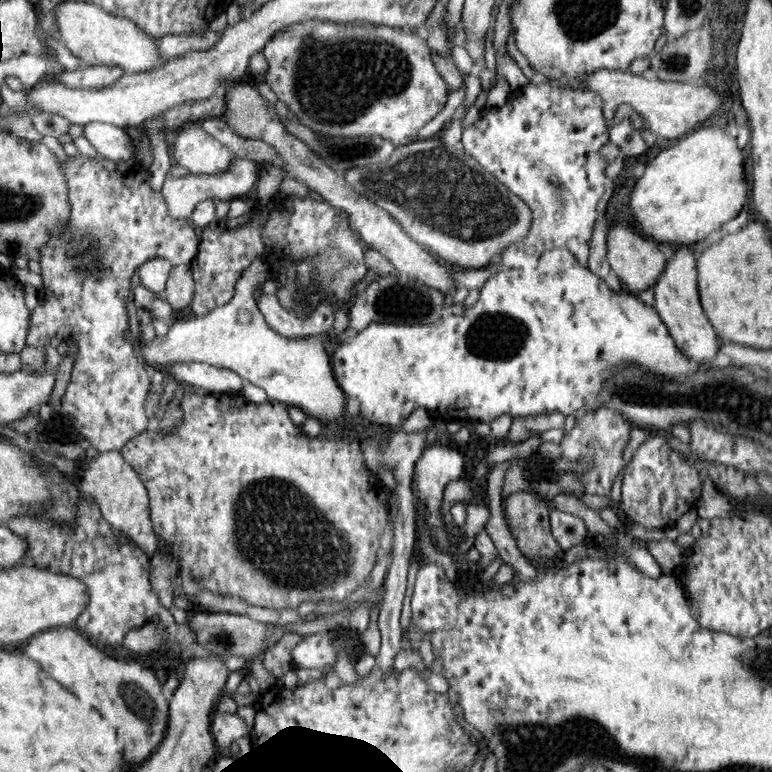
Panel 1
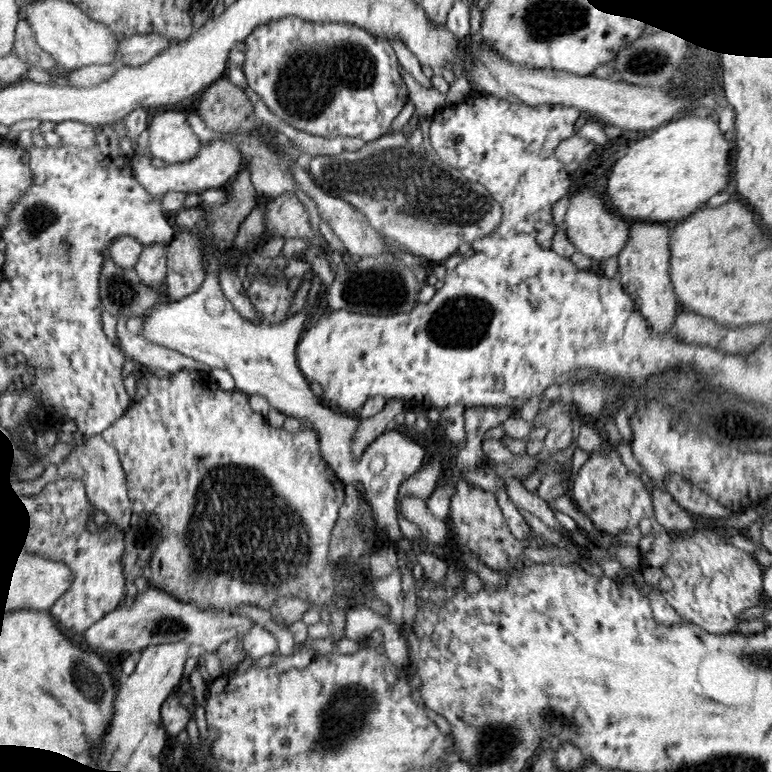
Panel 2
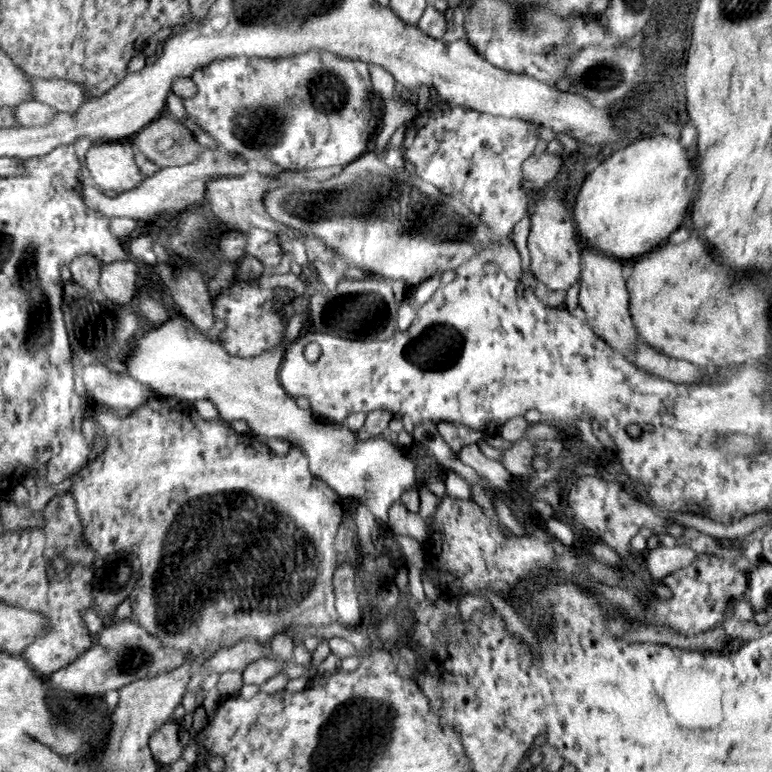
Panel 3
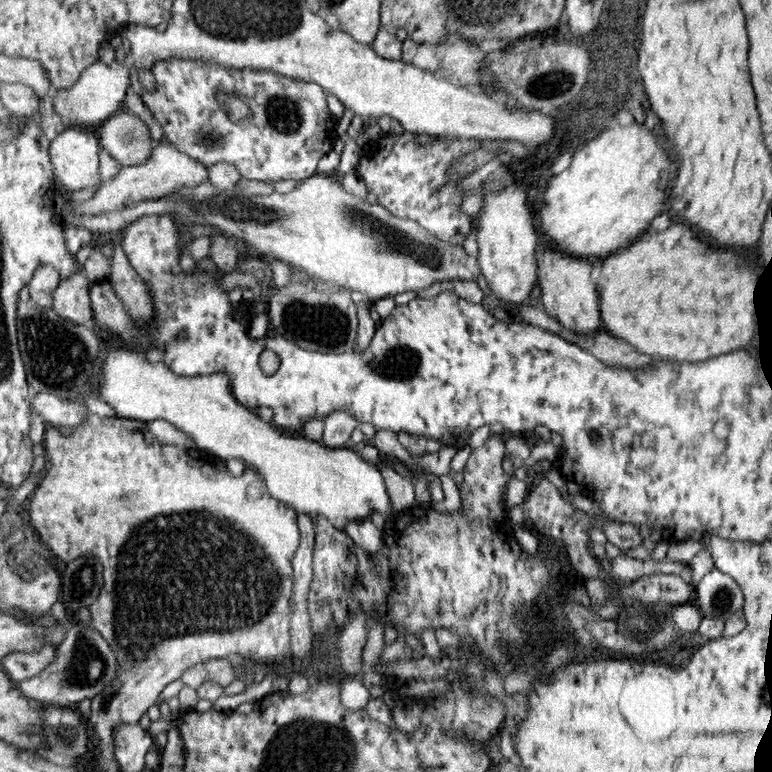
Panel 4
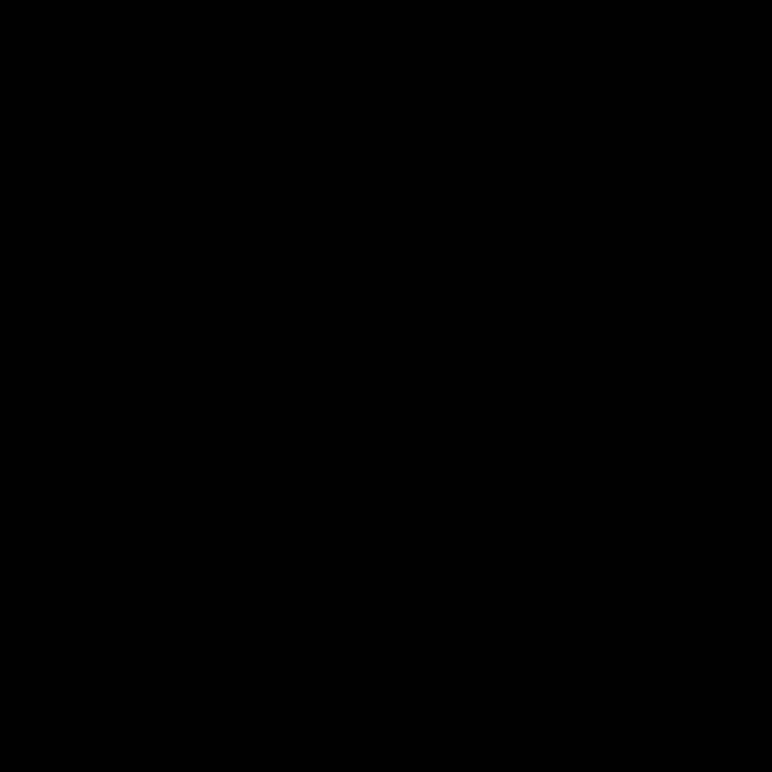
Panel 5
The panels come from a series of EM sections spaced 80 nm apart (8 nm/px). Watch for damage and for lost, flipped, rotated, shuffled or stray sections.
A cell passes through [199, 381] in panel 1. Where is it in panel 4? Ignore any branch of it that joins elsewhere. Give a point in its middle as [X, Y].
[56, 412]

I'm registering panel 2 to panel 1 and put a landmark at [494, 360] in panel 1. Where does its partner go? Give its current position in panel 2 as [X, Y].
[454, 344]

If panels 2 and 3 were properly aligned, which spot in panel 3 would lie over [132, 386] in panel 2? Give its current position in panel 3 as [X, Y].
[97, 430]

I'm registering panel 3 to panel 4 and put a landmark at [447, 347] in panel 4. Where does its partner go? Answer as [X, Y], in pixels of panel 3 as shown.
[492, 330]

